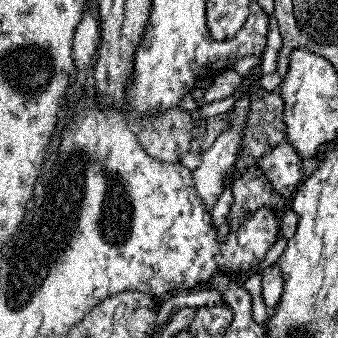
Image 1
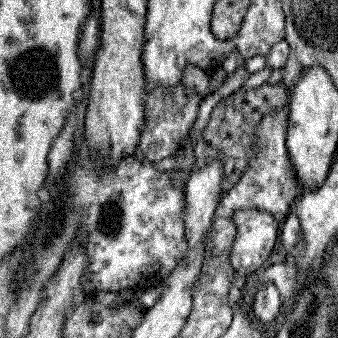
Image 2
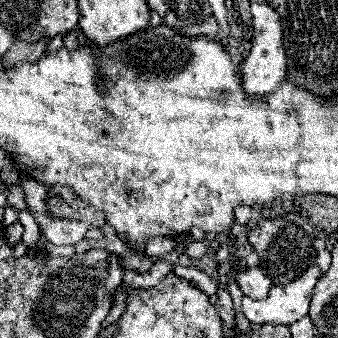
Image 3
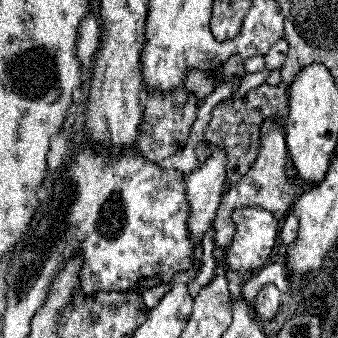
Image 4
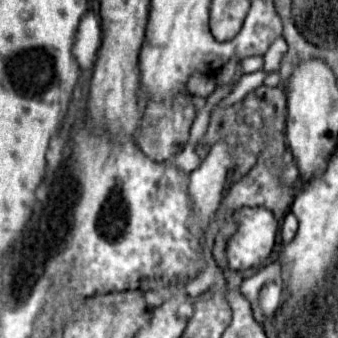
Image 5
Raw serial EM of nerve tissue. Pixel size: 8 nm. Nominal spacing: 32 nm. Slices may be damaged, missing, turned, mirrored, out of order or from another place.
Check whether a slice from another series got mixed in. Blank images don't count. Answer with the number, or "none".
3

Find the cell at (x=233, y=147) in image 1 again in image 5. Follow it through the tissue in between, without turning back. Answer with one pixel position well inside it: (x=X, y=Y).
(x=207, y=186)

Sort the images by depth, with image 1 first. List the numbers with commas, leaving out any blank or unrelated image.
1, 5, 4, 2

